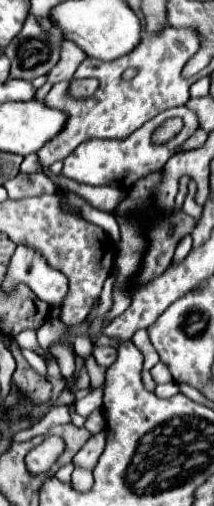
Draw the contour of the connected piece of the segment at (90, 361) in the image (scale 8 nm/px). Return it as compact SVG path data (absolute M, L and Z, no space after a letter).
M89 356L89 358L85 360L85 364L87 364L87 372L89 372L89 376L91 376L91 386L93 386L93 388L101 386L101 384L105 382L105 372L107 372L107 368L99 366L93 356Z

